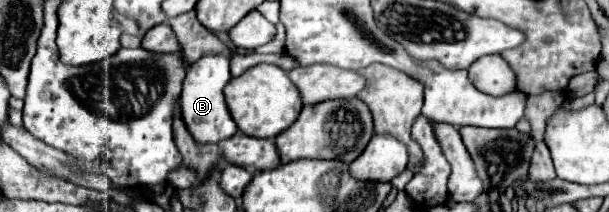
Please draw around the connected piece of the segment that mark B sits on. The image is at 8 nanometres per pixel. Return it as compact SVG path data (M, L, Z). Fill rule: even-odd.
M206 55L200 61L196 61L190 71L186 73L182 95L180 95L180 107L182 107L182 121L186 123L186 129L198 143L218 143L222 139L230 139L238 127L230 117L230 111L224 101L224 87L232 79L230 75L230 61L222 55Z

